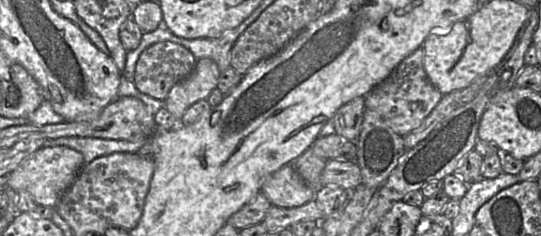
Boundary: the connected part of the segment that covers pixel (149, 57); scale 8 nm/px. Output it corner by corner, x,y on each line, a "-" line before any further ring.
158,42
140,55
133,81
143,94
165,101
171,88
187,78
197,59
191,51
172,42

